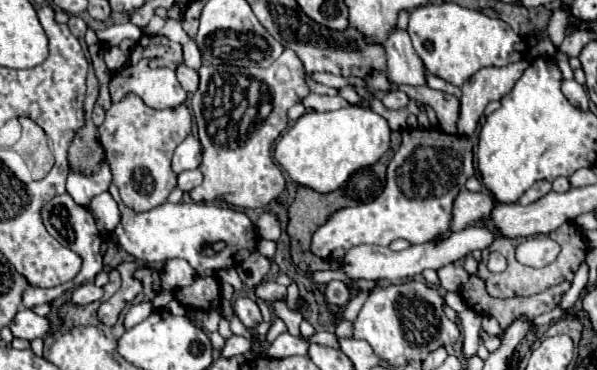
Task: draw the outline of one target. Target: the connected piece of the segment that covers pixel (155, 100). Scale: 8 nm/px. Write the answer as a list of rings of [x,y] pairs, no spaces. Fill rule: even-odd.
[[[146,62],[126,66],[126,70],[112,76],[109,91],[113,103],[120,102],[128,94],[136,94],[146,106],[164,110],[176,108],[186,102],[186,90],[180,86],[176,72],[170,68],[148,68]]]

